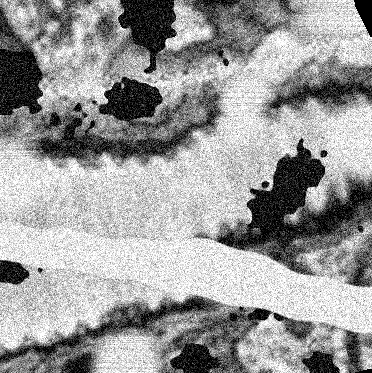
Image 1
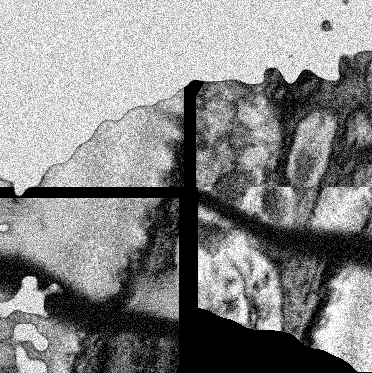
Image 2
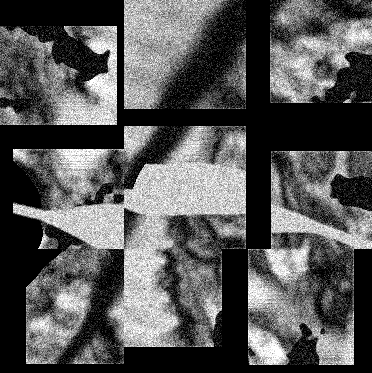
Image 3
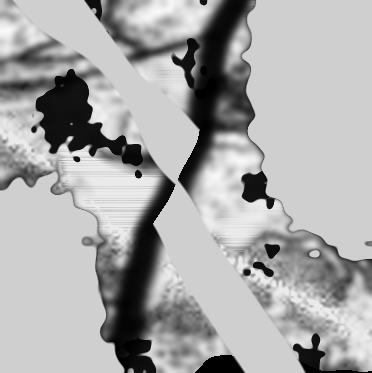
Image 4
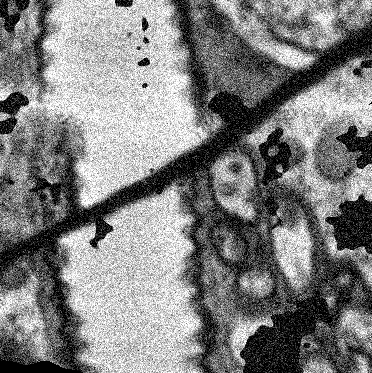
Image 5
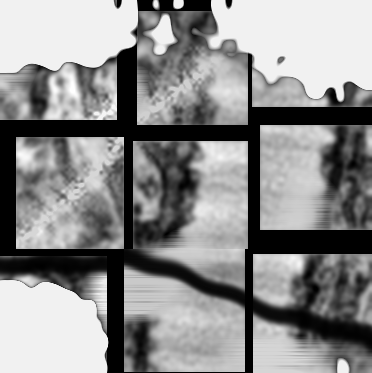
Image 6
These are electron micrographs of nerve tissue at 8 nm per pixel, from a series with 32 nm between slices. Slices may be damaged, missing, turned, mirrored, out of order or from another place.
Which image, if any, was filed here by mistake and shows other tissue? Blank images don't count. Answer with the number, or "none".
4

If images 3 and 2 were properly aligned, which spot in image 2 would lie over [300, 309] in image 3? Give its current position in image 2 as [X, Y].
[335, 88]

